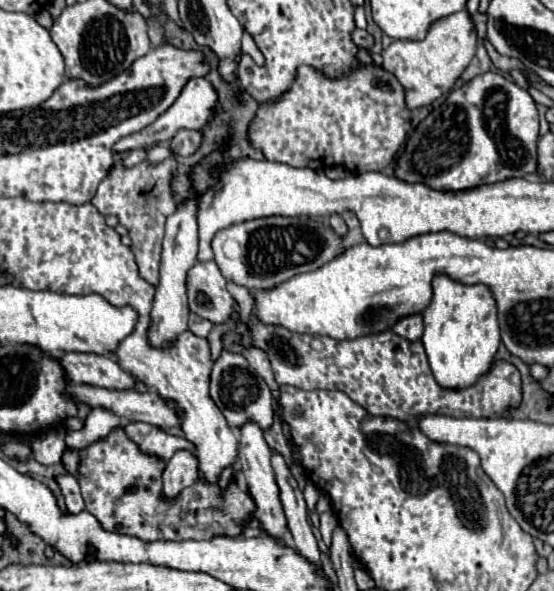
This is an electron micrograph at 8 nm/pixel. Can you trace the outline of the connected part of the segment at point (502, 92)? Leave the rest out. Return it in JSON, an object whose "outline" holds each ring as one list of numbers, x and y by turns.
{"outline":[[486,72,448,94,446,102,432,110,408,138,402,156,394,164,394,178,408,184,426,184,440,192,462,192,484,184,538,174,538,112,532,96,498,72]]}

